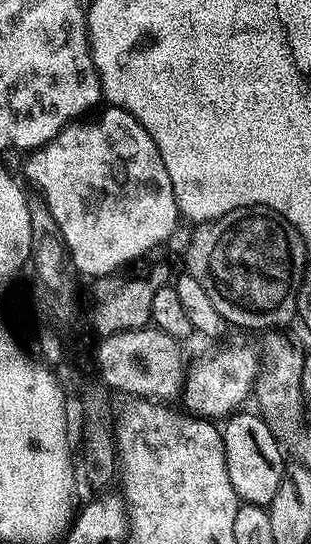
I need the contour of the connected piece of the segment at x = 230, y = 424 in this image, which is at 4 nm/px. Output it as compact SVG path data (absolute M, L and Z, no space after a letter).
M244 409L227 416L222 427L226 473L230 473L230 485L234 485L234 493L241 504L253 503L267 508L268 503L274 501L274 493L278 493L278 481L282 481L286 458L280 452L281 440L268 426L268 420L256 415Z

